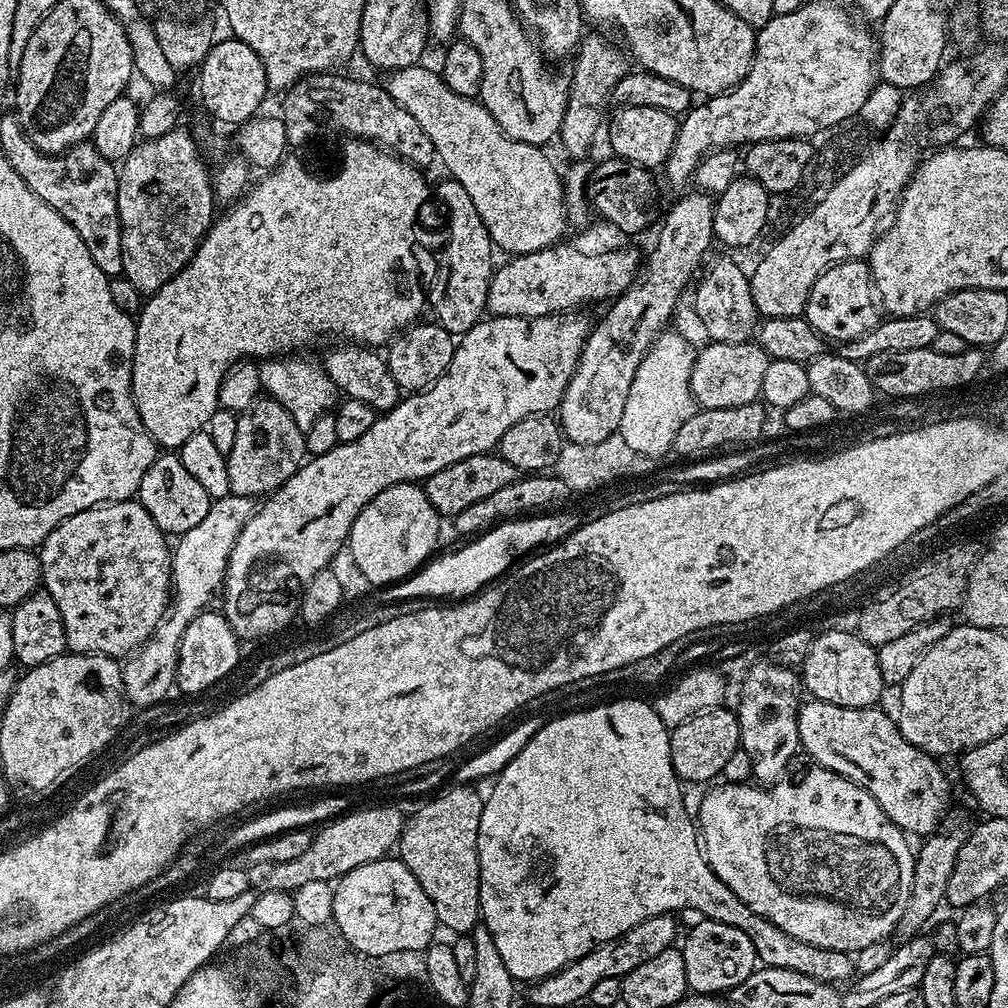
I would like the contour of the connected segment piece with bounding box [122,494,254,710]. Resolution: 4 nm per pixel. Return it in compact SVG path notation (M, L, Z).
M229 494L212 501L206 518L202 518L194 530L179 533L177 540L180 541L177 544L175 541L172 554L172 595L168 612L158 622L156 634L122 664L124 694L129 705L136 707L137 704L140 710L150 709L159 705L168 691L173 691L182 634L186 634L186 626L194 622L197 614L209 607L208 599L221 591L230 550L234 550L234 542L238 542L238 534L242 534L242 526L246 526L253 511L253 497Z

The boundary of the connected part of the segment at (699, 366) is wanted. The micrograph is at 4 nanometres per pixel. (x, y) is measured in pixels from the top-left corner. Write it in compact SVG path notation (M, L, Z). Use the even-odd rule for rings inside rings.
M709 341L704 348L697 351L694 368L689 372L691 378L691 394L697 400L697 405L703 408L729 408L755 403L760 397L763 375L769 365L771 357L763 348L748 341L746 343L718 343Z

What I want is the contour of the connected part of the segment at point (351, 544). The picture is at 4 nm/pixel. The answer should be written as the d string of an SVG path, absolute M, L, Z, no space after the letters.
M419 483L395 484L378 494L354 518L346 552L372 586L405 581L435 553L442 518L430 506Z

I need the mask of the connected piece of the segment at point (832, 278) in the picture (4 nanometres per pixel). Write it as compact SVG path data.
M845 260L843 264L831 265L817 278L814 286L811 287L803 315L807 323L823 339L843 344L865 336L879 325L880 310L875 302L871 272L867 261Z

